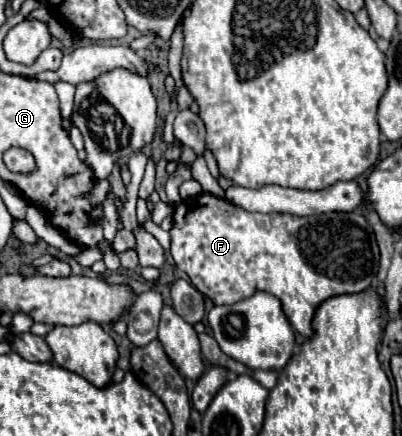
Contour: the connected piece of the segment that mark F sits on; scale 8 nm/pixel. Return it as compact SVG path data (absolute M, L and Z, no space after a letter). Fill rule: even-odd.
M201 192L195 198L181 200L173 210L171 256L179 270L189 276L189 282L199 292L213 300L213 304L235 304L253 292L263 290L279 298L293 330L303 338L313 336L311 320L317 306L337 294L355 294L373 284L379 268L379 248L375 234L367 224L363 212L325 212L317 216L291 214L259 214L247 212L225 198Z

